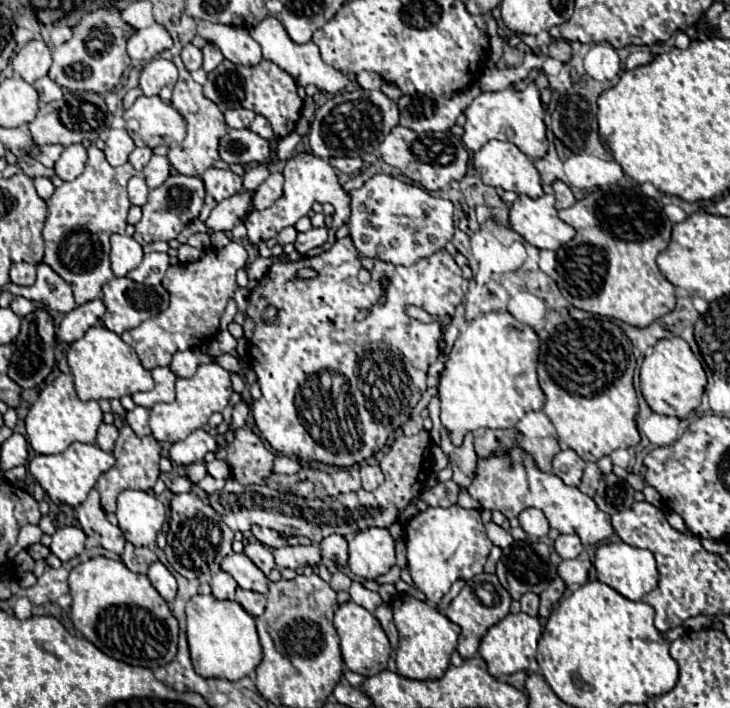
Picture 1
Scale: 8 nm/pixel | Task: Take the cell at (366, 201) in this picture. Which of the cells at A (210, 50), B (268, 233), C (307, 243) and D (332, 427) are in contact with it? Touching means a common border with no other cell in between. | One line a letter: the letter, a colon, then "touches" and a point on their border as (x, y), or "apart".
A: apart
B: touches (348, 205)
C: apart
D: touches (386, 261)

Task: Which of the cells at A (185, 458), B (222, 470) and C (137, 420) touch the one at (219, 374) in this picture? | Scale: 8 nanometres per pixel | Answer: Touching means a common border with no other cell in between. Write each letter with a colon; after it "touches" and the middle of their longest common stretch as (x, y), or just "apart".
A: touches (185, 438)
B: apart
C: touches (148, 422)

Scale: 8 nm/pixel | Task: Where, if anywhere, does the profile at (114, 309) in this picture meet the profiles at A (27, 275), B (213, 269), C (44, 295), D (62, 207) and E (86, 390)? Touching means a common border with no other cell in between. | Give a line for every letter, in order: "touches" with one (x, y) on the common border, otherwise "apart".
A: apart
B: touches (152, 315)
C: apart
D: touches (105, 283)
E: touches (110, 330)

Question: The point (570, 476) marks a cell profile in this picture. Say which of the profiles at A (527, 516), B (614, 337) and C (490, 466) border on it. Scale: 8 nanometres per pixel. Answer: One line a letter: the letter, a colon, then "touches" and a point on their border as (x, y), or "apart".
A: apart
B: touches (576, 453)
C: touches (563, 481)

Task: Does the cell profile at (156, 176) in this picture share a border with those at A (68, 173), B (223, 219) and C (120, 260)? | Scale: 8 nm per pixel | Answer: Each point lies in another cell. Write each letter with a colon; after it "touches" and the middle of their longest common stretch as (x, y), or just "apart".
A: apart
B: apart
C: apart

